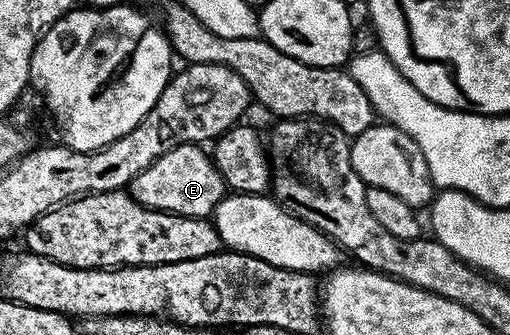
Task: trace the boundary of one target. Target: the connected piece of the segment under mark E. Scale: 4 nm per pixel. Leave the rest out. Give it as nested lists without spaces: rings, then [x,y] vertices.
[[[183,144],[162,154],[162,158],[150,162],[142,174],[135,176],[130,185],[130,195],[144,208],[172,212],[176,216],[208,218],[224,199],[226,185],[211,155],[201,145]]]

